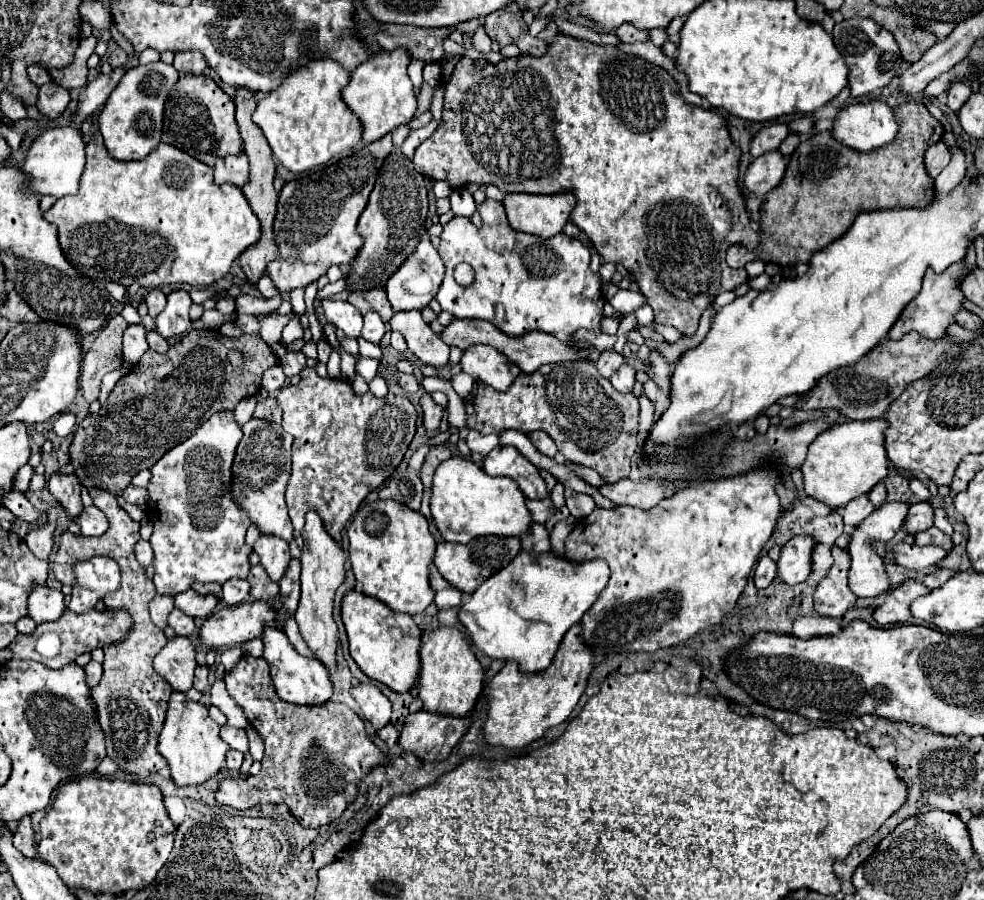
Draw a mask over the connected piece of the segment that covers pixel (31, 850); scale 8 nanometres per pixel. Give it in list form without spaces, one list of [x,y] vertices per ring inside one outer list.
[[[25,815],[19,821],[17,831],[13,833],[13,845],[19,849],[21,855],[25,855],[29,859],[39,859],[37,849],[35,849],[35,831],[31,827],[31,817],[29,815]]]

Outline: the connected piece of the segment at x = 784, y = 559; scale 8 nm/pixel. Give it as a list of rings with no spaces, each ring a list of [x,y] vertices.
[[[797,535],[783,545],[777,561],[777,573],[783,583],[797,585],[809,577],[813,547],[815,539],[811,535]]]

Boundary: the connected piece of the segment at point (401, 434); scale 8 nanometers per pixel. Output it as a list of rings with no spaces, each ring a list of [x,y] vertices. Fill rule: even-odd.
[[[305,367],[301,373],[301,381],[297,385],[285,385],[277,401],[283,409],[281,427],[287,433],[293,433],[293,467],[287,483],[287,507],[293,527],[301,531],[304,526],[305,513],[317,509],[321,515],[327,533],[331,533],[337,541],[341,541],[341,531],[351,515],[359,509],[361,501],[377,487],[385,483],[385,479],[397,469],[401,463],[413,435],[417,411],[413,403],[405,395],[397,395],[389,391],[385,397],[375,397],[371,391],[365,395],[355,395],[351,383],[347,379],[323,379],[315,373],[315,369]]]

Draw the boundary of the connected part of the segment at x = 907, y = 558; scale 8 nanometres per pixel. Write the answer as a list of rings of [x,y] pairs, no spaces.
[[[897,543],[893,557],[895,563],[905,567],[905,569],[925,569],[937,565],[943,557],[947,555],[945,549],[927,545],[927,547],[917,547],[917,545],[907,545],[907,543]]]

